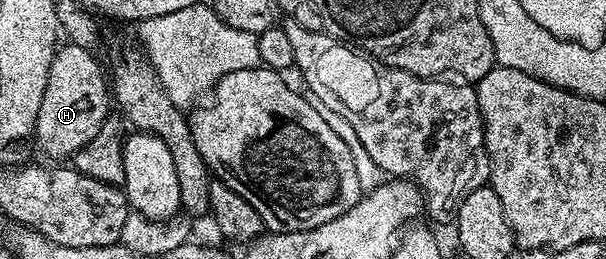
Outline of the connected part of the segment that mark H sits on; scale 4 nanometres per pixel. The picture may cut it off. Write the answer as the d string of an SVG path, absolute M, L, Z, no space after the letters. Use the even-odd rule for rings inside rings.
M72 42L58 47L57 53L53 55L53 61L49 67L47 74L47 90L43 90L43 102L39 105L39 118L37 119L37 131L35 140L41 143L41 148L49 156L54 156L54 161L61 162L64 158L71 158L81 149L87 142L91 142L91 138L95 138L95 134L99 134L99 126L103 126L105 120L110 119L109 104L111 108L111 92L107 87L107 76L97 65L95 57L89 53L88 47Z

